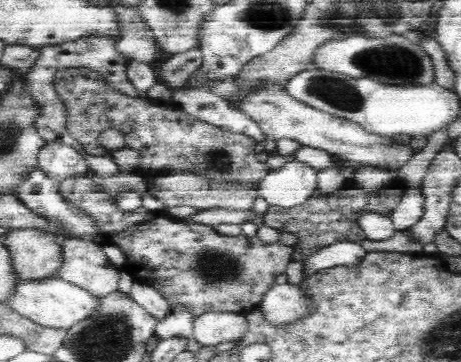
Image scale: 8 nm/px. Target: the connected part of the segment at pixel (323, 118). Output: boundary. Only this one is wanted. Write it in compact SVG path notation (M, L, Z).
M271 87L252 97L247 97L242 104L242 111L256 121L262 132L271 140L291 138L291 140L297 140L301 145L337 154L357 167L371 167L397 172L406 162L409 162L425 148L425 146L413 148L410 144L396 142L393 136L368 133L356 122L315 110L287 96L283 87L276 89Z

